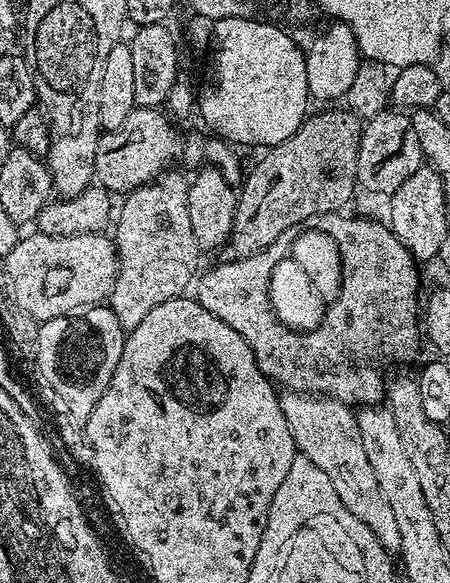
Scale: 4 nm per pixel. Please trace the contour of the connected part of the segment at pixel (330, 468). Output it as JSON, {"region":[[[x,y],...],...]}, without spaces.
{"region":[[[285,391],[280,394],[280,399],[298,454],[311,459],[311,463],[315,463],[315,467],[319,467],[319,471],[324,471],[327,479],[331,479],[331,487],[335,487],[335,495],[339,495],[350,518],[354,522],[362,521],[360,524],[372,531],[377,542],[388,553],[396,554],[401,547],[399,527],[375,479],[375,470],[367,459],[357,426],[357,413],[334,397]]]}

